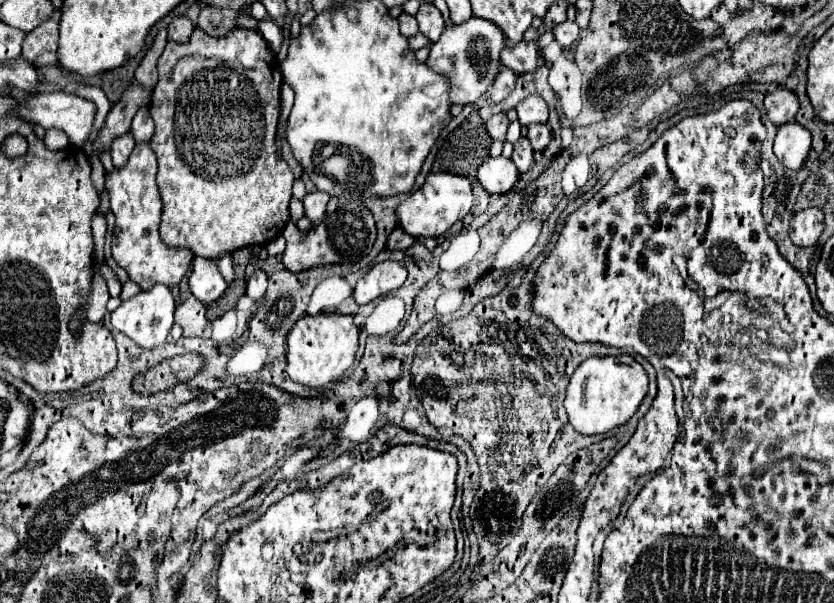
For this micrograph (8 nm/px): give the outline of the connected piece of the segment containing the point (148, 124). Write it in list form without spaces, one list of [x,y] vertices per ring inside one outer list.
[[[140,106],[134,120],[132,120],[132,136],[134,136],[134,142],[140,144],[140,142],[150,142],[152,136],[154,136],[154,122],[150,118],[150,112],[148,112],[148,106]]]

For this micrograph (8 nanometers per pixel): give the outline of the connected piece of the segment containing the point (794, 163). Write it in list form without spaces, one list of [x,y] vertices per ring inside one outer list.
[[[790,122],[778,128],[776,140],[774,140],[774,154],[786,168],[798,172],[808,158],[810,144],[812,144],[810,132],[800,124]]]

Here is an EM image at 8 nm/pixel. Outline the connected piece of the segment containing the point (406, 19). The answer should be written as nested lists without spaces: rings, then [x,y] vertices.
[[[406,12],[400,14],[400,32],[406,36],[406,38],[412,38],[418,34],[418,24],[416,24],[416,18],[414,16],[408,16]]]

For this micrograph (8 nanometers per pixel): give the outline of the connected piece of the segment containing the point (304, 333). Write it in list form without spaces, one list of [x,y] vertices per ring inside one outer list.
[[[318,314],[302,316],[286,338],[286,370],[290,378],[308,388],[324,388],[344,376],[344,372],[354,364],[358,350],[358,326],[352,316],[342,314]]]

